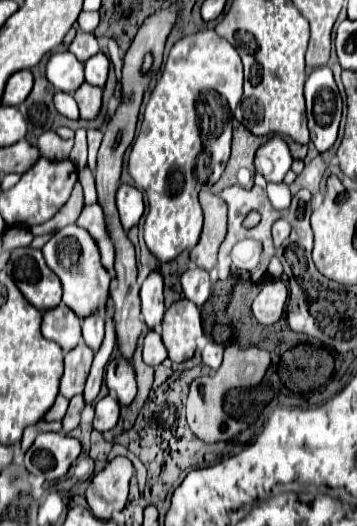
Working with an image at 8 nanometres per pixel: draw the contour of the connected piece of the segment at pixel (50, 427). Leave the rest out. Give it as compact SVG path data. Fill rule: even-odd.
M39 421L39 423L35 423L35 425L29 425L25 431L23 431L23 439L21 439L21 451L25 453L31 445L33 445L33 441L35 441L35 437L39 435L39 433L43 433L43 431L61 431L61 423L47 423L47 421Z

